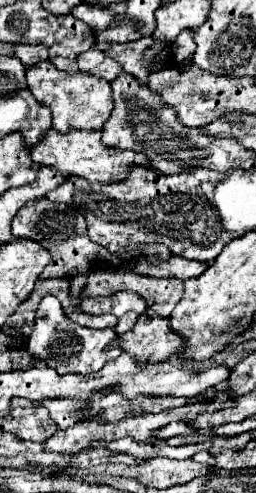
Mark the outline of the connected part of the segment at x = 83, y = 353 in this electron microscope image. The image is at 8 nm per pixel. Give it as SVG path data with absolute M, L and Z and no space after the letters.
M46 296L38 306L36 324L32 336L28 338L28 348L38 360L42 360L48 368L54 368L58 374L90 374L100 370L108 360L116 360L122 354L120 348L110 346L116 340L114 336L116 332L112 328L106 330L82 328L64 314L59 300L54 296Z

